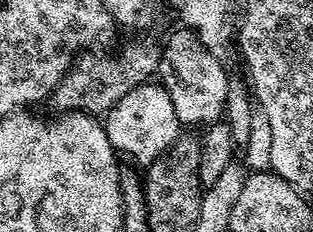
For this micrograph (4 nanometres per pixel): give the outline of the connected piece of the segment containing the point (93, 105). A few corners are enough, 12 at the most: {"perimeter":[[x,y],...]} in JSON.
{"perimeter":[[131,41],[88,52],[51,94],[58,110],[102,118],[159,71],[161,49]]}

